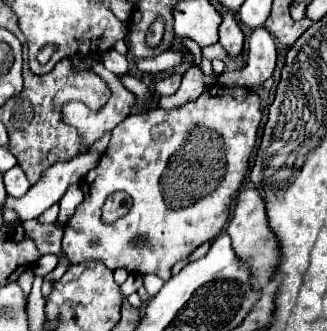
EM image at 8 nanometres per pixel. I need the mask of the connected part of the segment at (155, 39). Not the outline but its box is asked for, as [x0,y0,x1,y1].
[147,18,165,48]

